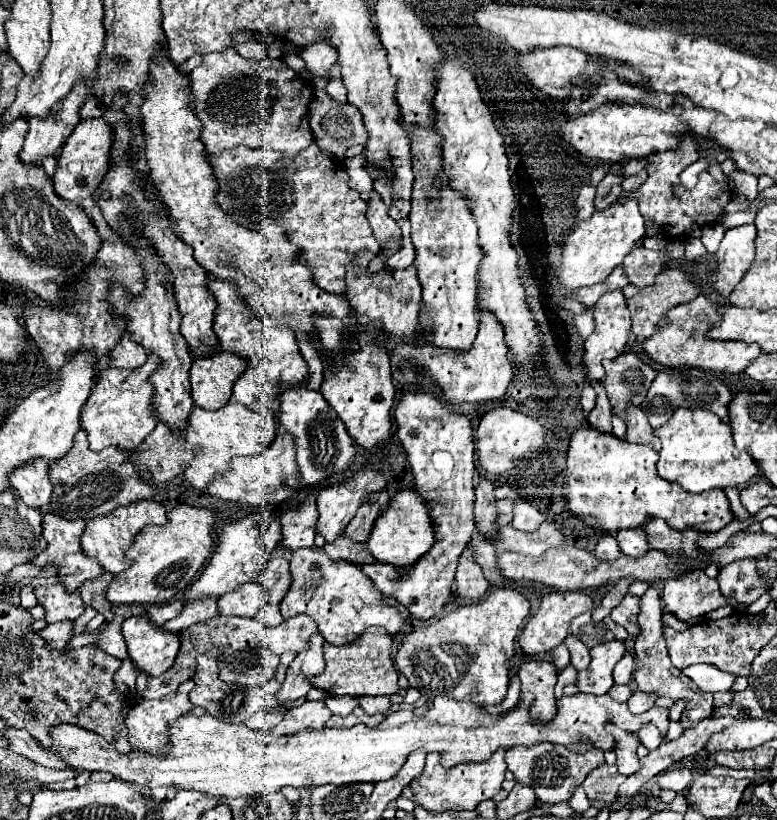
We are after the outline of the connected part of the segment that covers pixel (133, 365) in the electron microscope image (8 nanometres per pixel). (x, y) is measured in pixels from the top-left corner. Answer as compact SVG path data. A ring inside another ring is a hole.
M127 331L121 337L121 343L111 351L111 367L123 367L123 369L137 369L145 363L147 355L143 351L143 347L139 347L139 343L135 343L131 339L131 335L127 335Z

